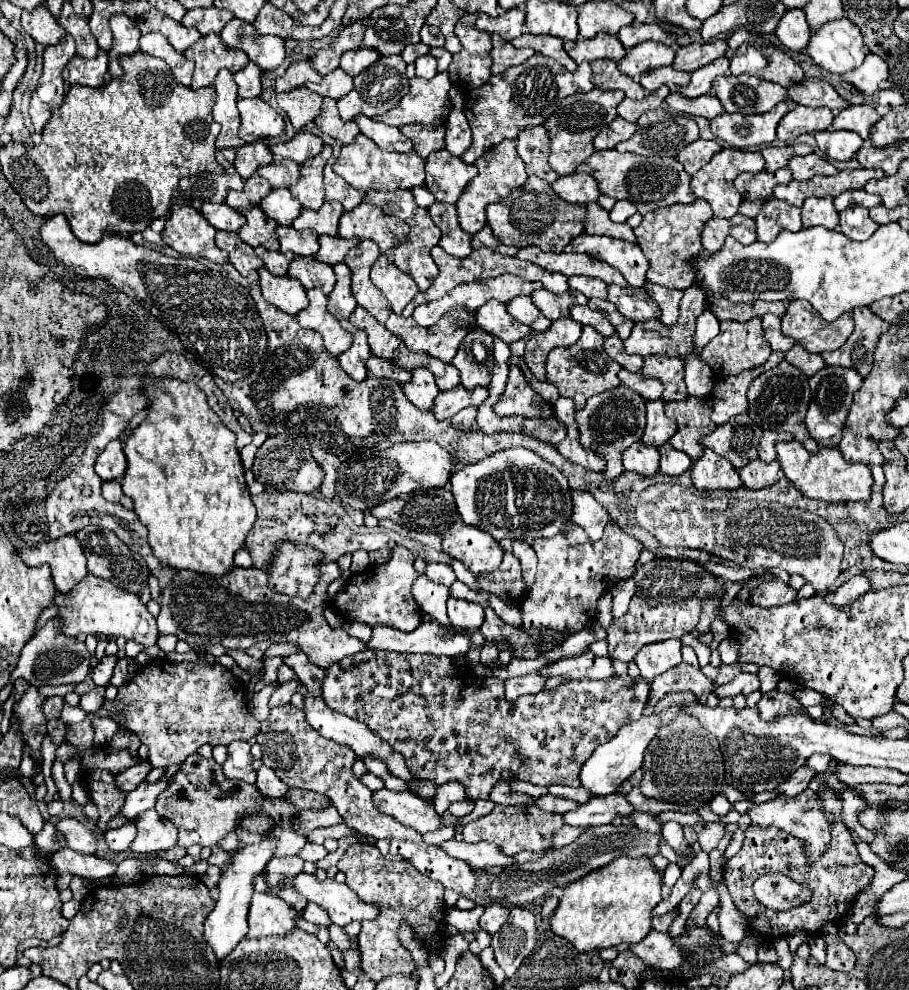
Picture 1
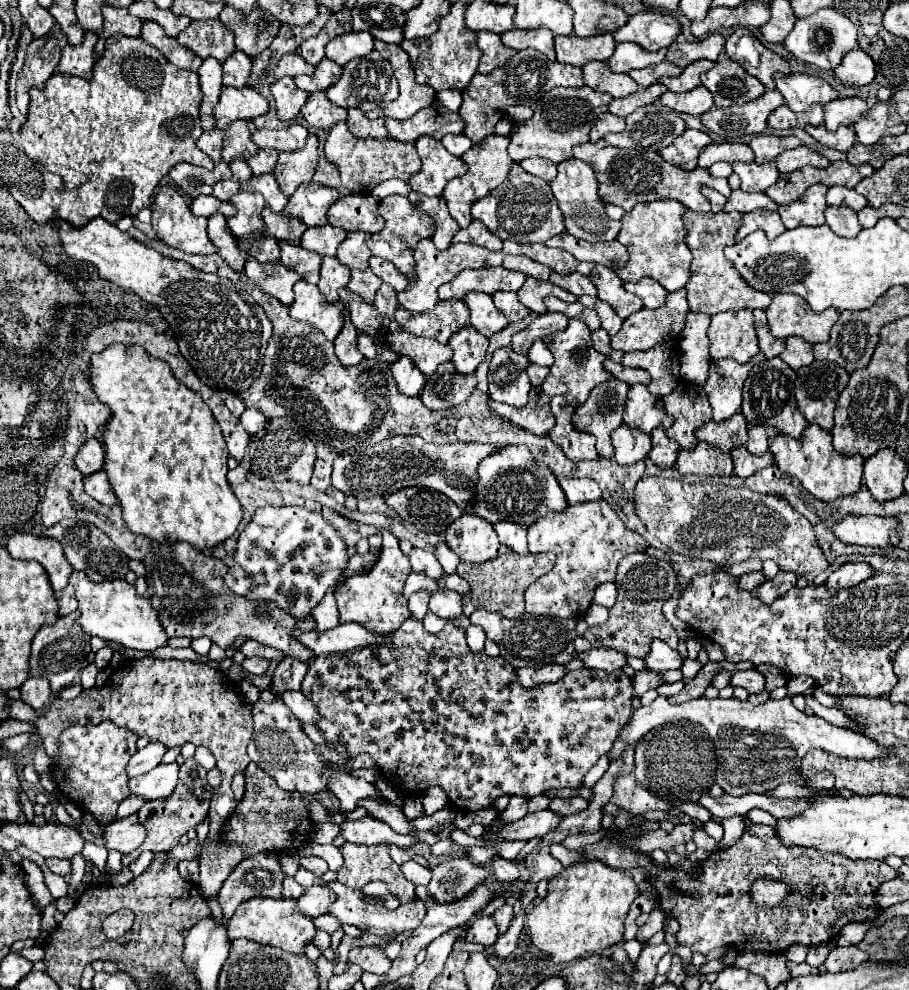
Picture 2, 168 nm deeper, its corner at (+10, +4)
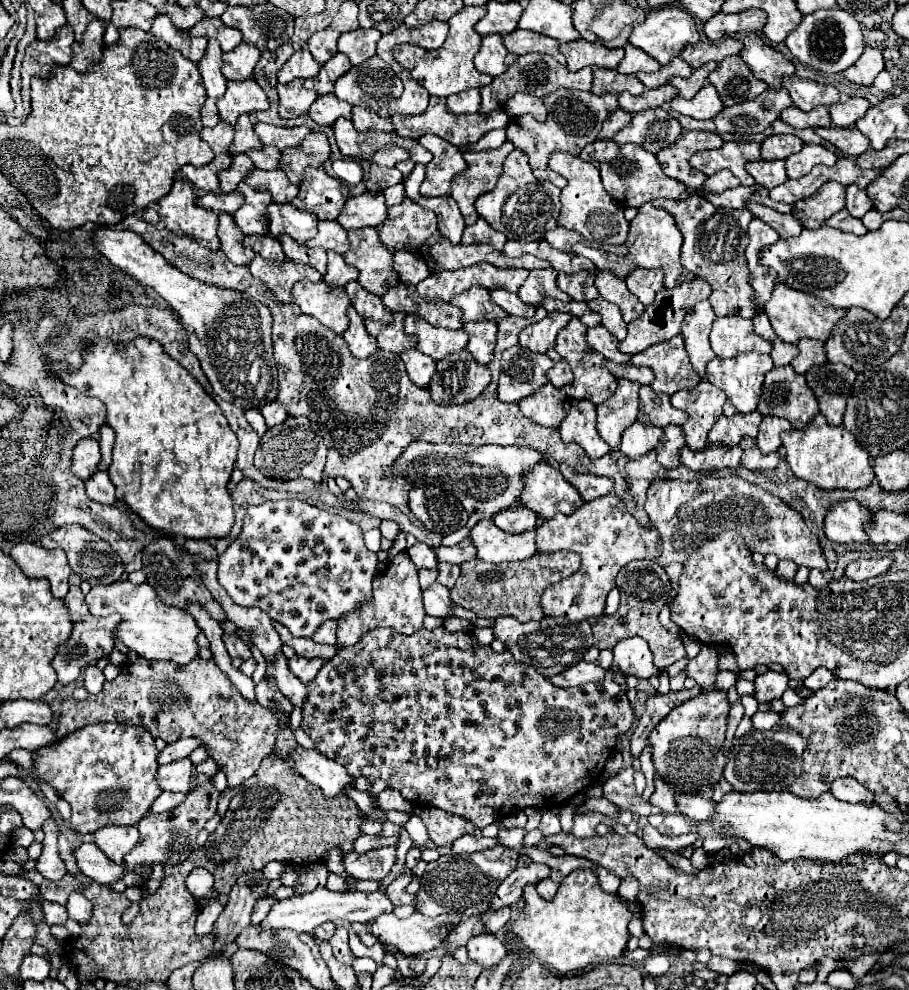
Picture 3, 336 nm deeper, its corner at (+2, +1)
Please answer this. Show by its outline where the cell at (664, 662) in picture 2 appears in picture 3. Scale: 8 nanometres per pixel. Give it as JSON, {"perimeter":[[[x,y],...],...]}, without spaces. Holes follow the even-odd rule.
{"perimeter":[[[704,644],[702,650],[700,650],[700,654],[696,658],[688,660],[684,672],[686,672],[686,676],[694,678],[700,686],[712,688],[714,686],[714,680],[716,680],[716,674],[718,674],[716,664],[718,664],[716,648]]]}

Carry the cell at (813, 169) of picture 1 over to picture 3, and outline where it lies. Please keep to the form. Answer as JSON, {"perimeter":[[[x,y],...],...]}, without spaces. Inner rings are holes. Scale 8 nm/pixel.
{"perimeter":[[[804,144],[804,148],[798,154],[792,154],[786,158],[788,178],[800,178],[818,164],[834,166],[836,160],[838,160],[838,156],[828,148],[818,146],[818,144]]]}

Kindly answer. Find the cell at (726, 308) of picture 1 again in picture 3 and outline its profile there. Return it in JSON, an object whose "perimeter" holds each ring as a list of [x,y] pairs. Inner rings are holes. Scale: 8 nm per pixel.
{"perimeter":[[[688,196],[684,200],[654,200],[654,206],[664,206],[674,214],[676,226],[684,236],[680,262],[686,270],[694,272],[698,278],[704,278],[712,286],[710,304],[716,316],[738,314],[742,318],[754,318],[762,312],[756,304],[754,290],[748,282],[748,266],[744,258],[744,248],[748,246],[748,224],[752,220],[752,212],[732,210],[732,208],[716,208],[702,196]]]}

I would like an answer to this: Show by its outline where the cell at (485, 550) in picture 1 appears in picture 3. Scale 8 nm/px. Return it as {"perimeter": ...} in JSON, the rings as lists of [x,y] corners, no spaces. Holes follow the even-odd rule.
{"perimeter":[[[480,520],[470,530],[470,538],[476,548],[476,558],[492,564],[524,560],[536,552],[534,530],[532,534],[504,534],[492,520]]]}

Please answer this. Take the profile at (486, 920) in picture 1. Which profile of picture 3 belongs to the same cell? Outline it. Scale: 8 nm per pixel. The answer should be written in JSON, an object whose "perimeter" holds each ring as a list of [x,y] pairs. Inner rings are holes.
{"perimeter":[[[478,934],[468,942],[468,956],[474,962],[480,962],[484,968],[496,966],[506,956],[504,940],[496,934]]]}

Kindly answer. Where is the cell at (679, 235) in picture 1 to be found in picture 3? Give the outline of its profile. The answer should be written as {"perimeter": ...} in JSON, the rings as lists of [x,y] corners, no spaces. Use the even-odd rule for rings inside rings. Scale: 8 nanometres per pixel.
{"perimeter":[[[652,202],[644,204],[642,208],[638,208],[636,218],[630,222],[630,232],[628,232],[626,246],[628,246],[628,254],[620,256],[620,258],[616,254],[608,254],[604,250],[590,248],[590,246],[584,246],[584,244],[576,244],[574,252],[578,252],[578,256],[584,256],[584,258],[592,260],[596,264],[596,268],[614,272],[618,278],[626,278],[628,274],[632,274],[638,268],[660,268],[664,272],[664,286],[666,288],[676,288],[682,282],[690,282],[690,280],[696,278],[692,272],[688,272],[680,264],[682,234],[676,228],[674,216],[668,210],[664,210],[664,208],[652,206]]]}

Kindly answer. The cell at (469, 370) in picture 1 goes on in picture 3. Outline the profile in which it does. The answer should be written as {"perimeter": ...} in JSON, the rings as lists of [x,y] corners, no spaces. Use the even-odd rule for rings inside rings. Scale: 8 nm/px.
{"perimeter":[[[466,322],[464,332],[468,334],[468,352],[478,364],[488,364],[492,360],[492,350],[496,344],[496,322]]]}

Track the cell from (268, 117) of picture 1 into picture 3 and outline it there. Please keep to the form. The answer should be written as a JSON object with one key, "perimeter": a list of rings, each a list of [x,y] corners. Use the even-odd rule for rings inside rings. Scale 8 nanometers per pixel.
{"perimeter":[[[254,80],[228,82],[226,94],[218,100],[220,118],[232,126],[236,124],[240,114],[260,112],[260,110],[268,110],[268,108],[270,108],[270,102],[268,102],[264,90]]]}

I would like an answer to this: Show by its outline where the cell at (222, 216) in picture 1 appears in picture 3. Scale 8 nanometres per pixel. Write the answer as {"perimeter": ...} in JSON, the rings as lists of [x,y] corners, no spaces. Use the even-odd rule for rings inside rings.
{"perimeter":[[[238,190],[232,194],[208,192],[198,200],[200,208],[212,210],[212,212],[228,212],[228,214],[234,214],[242,204],[244,204],[244,196]]]}

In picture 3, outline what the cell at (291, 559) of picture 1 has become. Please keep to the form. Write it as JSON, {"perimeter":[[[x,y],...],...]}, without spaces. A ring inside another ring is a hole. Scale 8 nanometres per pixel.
{"perimeter":[[[278,500],[248,508],[240,538],[218,558],[218,582],[236,604],[258,606],[292,634],[310,638],[324,620],[340,618],[370,598],[376,564],[376,554],[366,548],[358,524],[302,500]]]}

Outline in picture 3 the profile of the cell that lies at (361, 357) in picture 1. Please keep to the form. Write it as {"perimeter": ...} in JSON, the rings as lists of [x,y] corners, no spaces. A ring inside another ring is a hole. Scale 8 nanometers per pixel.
{"perimeter":[[[352,306],[348,308],[348,318],[350,318],[350,326],[342,334],[342,338],[346,340],[346,344],[348,344],[354,358],[368,358],[370,354],[374,354],[378,350],[376,338],[366,334],[364,320],[356,314],[356,310]]]}

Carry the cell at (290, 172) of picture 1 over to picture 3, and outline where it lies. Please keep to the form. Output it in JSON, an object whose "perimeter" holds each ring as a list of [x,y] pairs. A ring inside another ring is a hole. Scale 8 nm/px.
{"perimeter":[[[264,146],[260,150],[248,150],[246,152],[250,156],[250,160],[254,162],[256,168],[260,170],[276,170],[278,162],[280,162],[280,150]]]}

